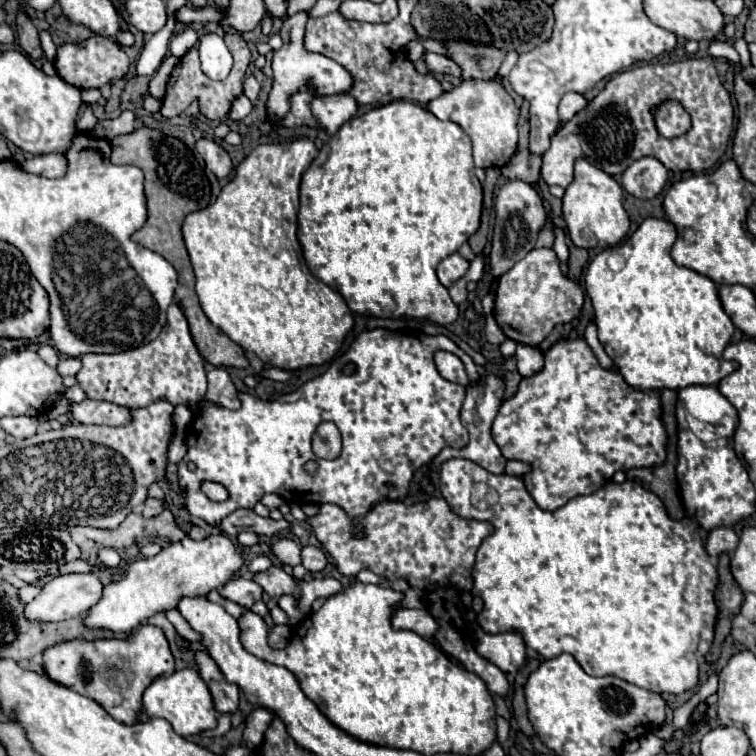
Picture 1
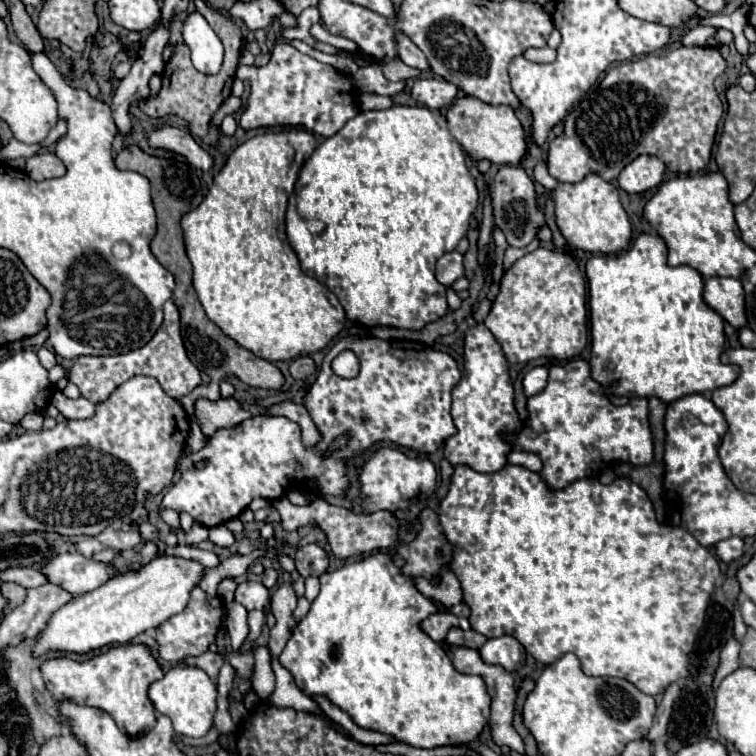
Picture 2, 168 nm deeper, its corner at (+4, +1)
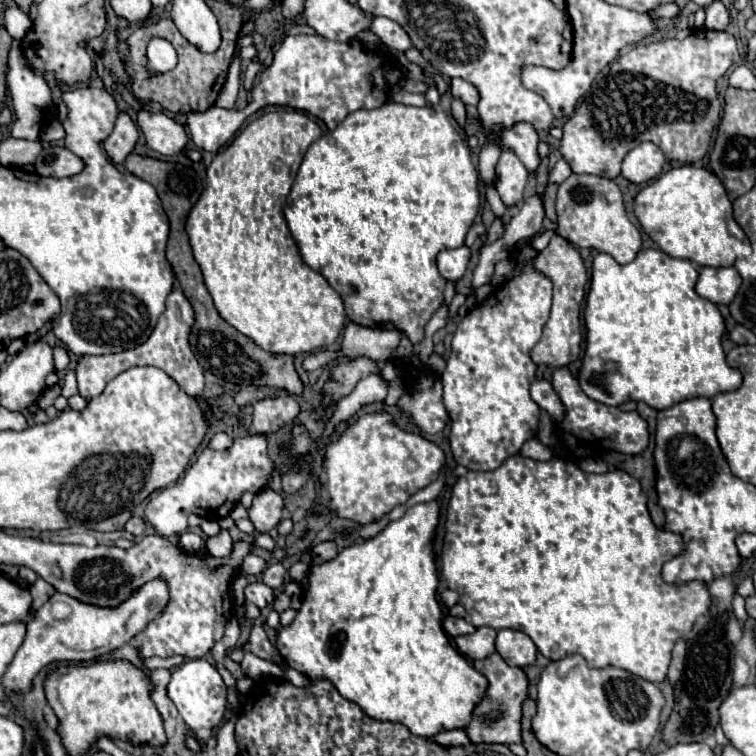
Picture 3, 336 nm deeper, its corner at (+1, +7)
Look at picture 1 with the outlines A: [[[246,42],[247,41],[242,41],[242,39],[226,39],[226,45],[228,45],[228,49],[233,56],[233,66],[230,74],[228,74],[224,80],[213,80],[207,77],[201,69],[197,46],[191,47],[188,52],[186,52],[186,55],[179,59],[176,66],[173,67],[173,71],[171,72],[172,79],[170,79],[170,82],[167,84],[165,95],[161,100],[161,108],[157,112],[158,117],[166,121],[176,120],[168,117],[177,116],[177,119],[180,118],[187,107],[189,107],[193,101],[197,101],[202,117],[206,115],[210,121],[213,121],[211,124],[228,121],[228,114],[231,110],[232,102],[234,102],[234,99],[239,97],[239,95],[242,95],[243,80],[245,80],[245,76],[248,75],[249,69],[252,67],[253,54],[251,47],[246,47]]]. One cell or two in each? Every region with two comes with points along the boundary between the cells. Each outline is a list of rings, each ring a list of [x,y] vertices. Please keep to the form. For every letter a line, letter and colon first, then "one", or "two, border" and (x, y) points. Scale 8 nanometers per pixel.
A: one

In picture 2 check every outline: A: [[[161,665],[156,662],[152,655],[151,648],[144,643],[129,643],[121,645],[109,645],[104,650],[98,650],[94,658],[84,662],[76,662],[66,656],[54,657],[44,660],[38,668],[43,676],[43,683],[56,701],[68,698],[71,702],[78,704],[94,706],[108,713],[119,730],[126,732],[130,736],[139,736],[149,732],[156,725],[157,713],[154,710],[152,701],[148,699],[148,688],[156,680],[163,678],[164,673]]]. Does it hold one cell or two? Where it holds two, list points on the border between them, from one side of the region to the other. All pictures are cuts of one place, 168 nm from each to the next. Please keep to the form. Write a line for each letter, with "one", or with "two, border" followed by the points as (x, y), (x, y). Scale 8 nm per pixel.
A: one

